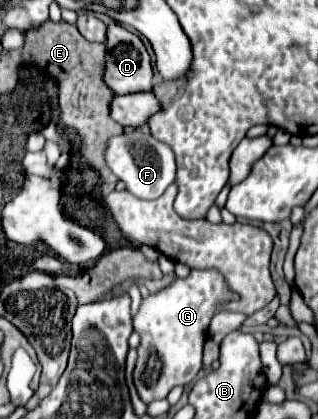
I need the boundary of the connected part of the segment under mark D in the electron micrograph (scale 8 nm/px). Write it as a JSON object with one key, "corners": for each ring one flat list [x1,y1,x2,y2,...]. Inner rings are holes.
{"corners":[[111,23,107,27,107,63,105,63,105,83,117,93,147,93,153,91,153,67,151,67,151,57,143,45,143,41,123,29,117,23]]}

